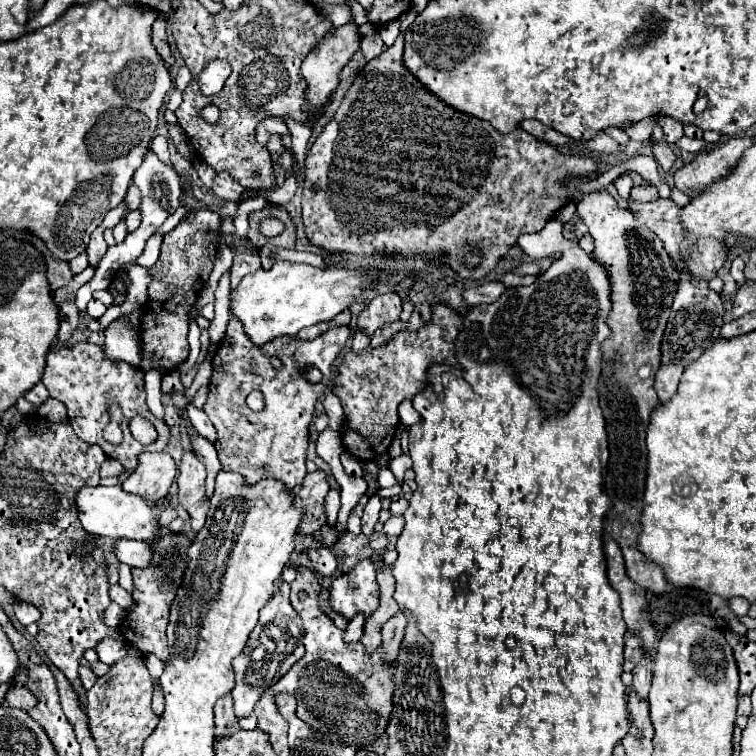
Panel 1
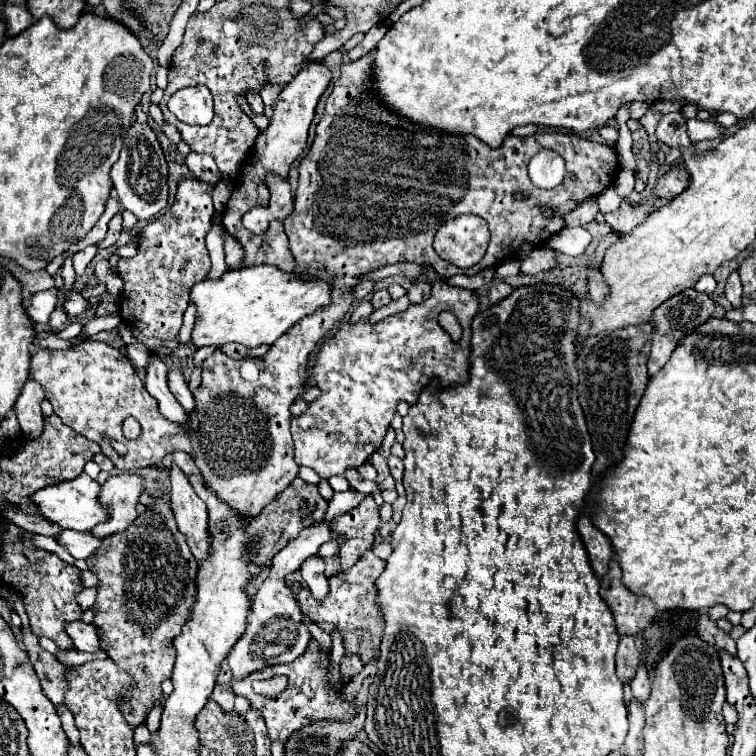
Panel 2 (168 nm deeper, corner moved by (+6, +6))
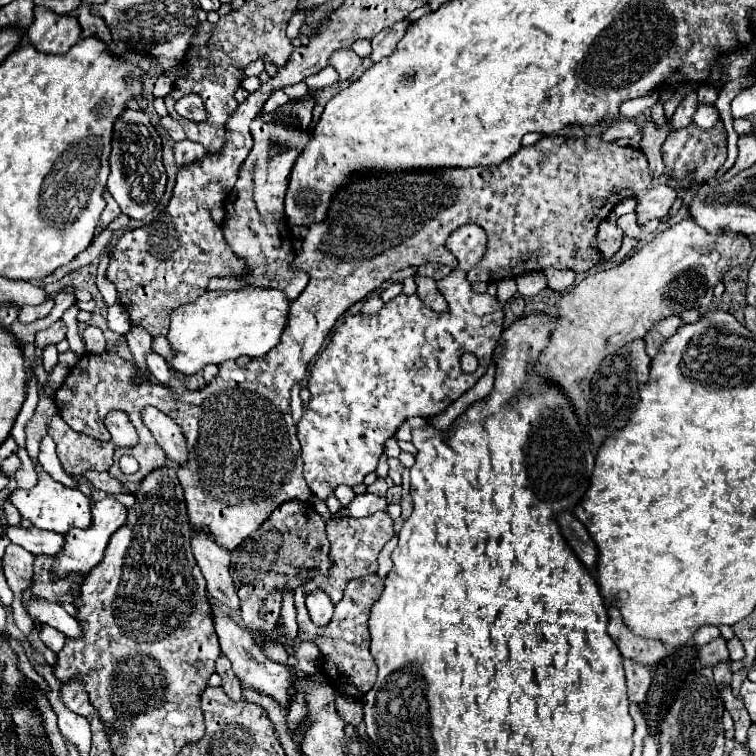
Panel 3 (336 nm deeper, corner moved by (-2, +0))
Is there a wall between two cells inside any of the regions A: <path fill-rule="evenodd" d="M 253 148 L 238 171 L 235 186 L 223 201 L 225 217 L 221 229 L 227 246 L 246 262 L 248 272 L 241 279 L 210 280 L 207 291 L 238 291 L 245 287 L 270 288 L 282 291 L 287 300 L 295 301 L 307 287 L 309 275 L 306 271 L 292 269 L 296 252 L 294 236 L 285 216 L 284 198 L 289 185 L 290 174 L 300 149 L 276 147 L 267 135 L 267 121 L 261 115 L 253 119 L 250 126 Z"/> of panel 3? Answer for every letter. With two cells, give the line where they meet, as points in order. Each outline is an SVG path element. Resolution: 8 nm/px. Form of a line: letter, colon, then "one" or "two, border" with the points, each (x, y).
A: one

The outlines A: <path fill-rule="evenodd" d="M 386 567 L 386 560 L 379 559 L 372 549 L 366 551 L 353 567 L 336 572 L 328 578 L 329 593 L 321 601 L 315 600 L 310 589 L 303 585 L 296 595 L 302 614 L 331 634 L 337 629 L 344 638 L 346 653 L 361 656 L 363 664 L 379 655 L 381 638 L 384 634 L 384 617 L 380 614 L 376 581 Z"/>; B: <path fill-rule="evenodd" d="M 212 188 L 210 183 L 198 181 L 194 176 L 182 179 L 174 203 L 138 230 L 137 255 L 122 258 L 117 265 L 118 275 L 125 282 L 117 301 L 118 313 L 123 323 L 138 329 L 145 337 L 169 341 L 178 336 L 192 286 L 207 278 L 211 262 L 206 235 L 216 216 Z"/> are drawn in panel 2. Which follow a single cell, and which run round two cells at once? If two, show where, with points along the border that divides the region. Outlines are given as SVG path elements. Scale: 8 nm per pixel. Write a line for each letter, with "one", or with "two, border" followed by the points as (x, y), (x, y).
A: one
B: one

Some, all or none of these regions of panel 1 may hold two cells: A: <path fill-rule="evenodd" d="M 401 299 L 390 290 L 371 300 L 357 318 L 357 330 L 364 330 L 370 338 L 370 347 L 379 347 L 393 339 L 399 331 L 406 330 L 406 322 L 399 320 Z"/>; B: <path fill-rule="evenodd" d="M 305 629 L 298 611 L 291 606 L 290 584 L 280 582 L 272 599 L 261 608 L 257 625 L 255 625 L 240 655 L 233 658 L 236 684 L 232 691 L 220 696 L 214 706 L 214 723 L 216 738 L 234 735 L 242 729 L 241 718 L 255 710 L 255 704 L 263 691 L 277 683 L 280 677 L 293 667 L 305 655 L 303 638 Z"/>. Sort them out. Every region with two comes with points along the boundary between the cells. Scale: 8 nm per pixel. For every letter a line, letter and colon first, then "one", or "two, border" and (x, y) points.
A: two, border (398, 320), (385, 323), (370, 338)
B: two, border (230, 692), (234, 713), (239, 718)

